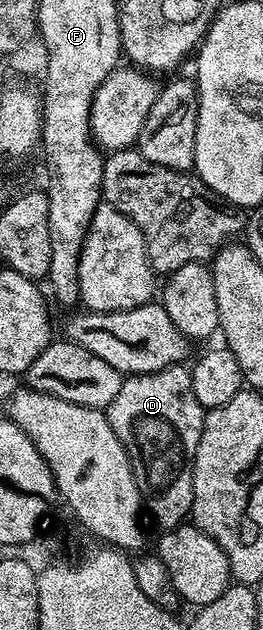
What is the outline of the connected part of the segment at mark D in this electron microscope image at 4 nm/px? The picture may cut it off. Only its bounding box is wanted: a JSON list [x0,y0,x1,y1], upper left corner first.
[106,363,206,529]

